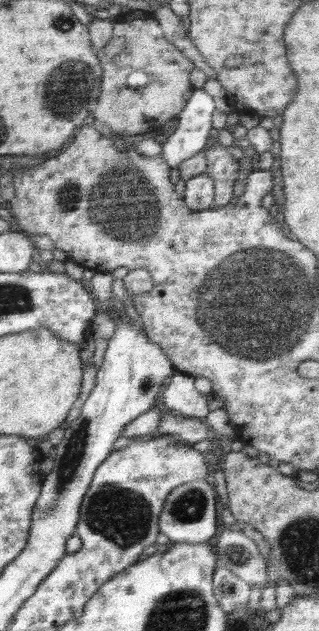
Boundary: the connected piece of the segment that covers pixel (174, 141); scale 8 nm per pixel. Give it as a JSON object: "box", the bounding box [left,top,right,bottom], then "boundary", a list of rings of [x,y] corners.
{"box":[162,88,215,169],"boundary":[[[202,88],[194,90],[191,99],[186,101],[185,107],[177,116],[178,125],[165,144],[162,145],[163,160],[167,161],[171,169],[179,167],[187,159],[198,155],[205,149],[211,127],[211,117],[215,108],[215,101]]]}

